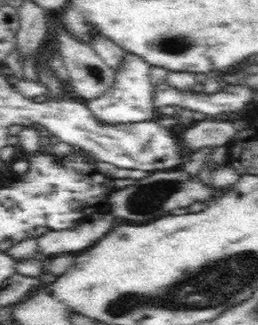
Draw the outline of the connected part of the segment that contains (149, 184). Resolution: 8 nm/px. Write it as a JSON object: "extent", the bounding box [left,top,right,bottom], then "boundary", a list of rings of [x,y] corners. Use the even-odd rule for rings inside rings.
{"extent":[107,166,225,225],"boundary":[[[180,166],[173,170],[153,171],[149,176],[137,179],[131,186],[113,190],[107,196],[107,203],[114,217],[137,225],[161,218],[169,214],[169,210],[185,208],[196,201],[207,202],[221,194],[225,194],[225,191],[215,191],[211,185],[203,183],[200,177],[189,176]]]}

